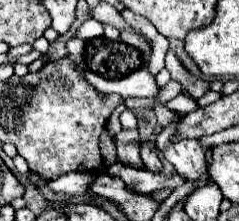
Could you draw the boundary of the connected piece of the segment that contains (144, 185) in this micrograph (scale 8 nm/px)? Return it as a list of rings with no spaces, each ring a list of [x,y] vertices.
[[[119,163],[109,167],[111,173],[119,175],[125,181],[125,187],[133,193],[141,193],[141,195],[151,195],[155,191],[161,189],[175,189],[179,185],[183,185],[179,175],[173,177],[163,177],[159,173],[151,173],[147,169],[133,169],[133,167],[123,167]]]

